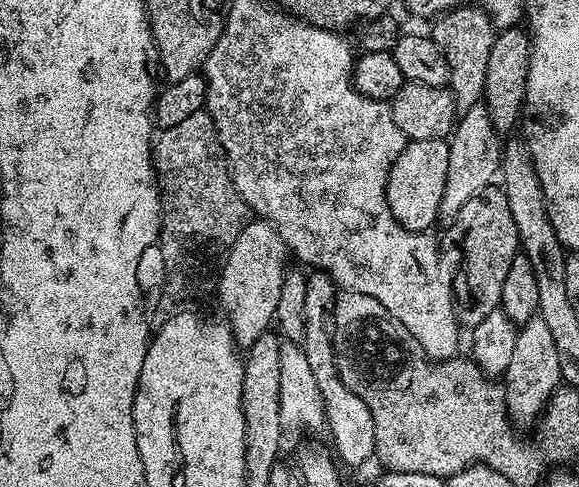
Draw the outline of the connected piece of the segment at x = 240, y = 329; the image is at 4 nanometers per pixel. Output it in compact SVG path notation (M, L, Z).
M250 221L236 237L222 259L222 269L216 276L218 303L222 306L221 314L230 325L234 334L234 342L239 348L250 347L256 337L267 334L274 323L276 301L280 299L280 285L286 278L288 252L286 242L280 237L273 223L265 221Z

